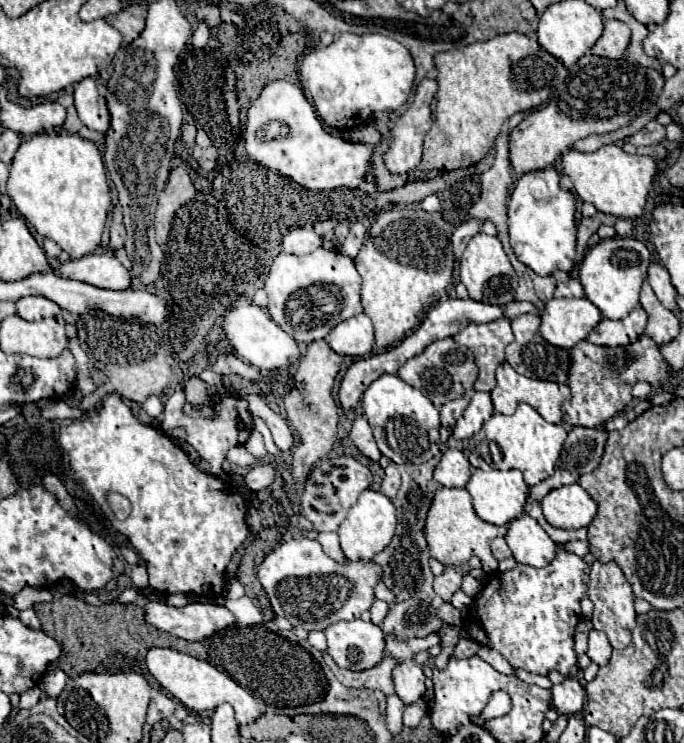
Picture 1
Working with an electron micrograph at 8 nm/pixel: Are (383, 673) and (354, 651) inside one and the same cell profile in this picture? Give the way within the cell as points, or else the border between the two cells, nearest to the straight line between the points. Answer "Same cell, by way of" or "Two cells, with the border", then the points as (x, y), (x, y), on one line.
Two cells, with the border (326, 652), (340, 668), (348, 669), (352, 672), (363, 672), (367, 669), (375, 668), (384, 659), (385, 653)

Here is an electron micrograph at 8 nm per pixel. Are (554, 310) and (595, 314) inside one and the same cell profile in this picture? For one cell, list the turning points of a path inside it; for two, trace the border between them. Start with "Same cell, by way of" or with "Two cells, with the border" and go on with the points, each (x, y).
Same cell, by way of (586, 307)

